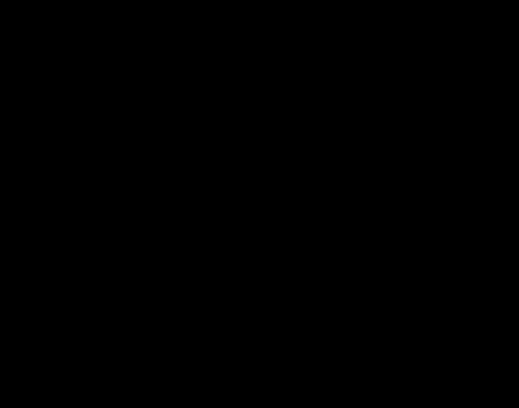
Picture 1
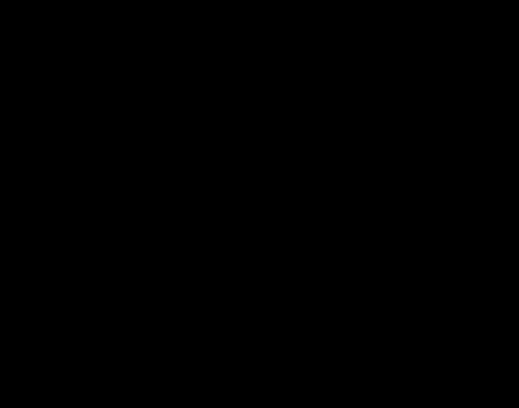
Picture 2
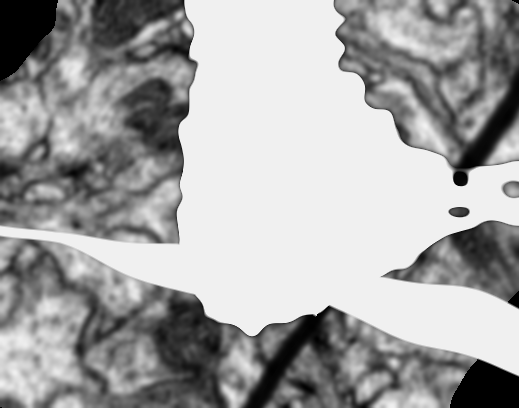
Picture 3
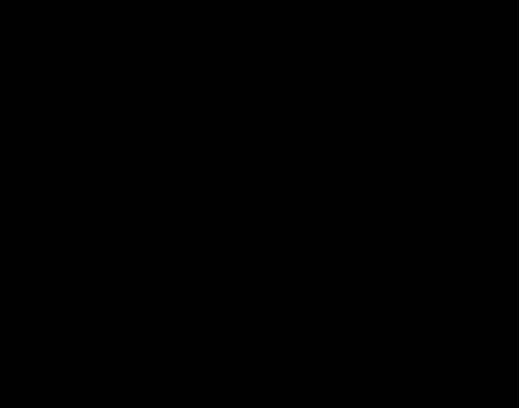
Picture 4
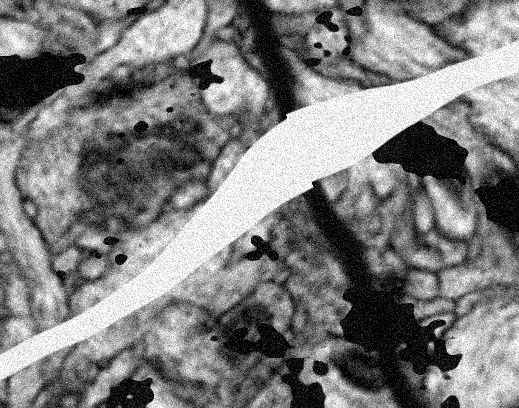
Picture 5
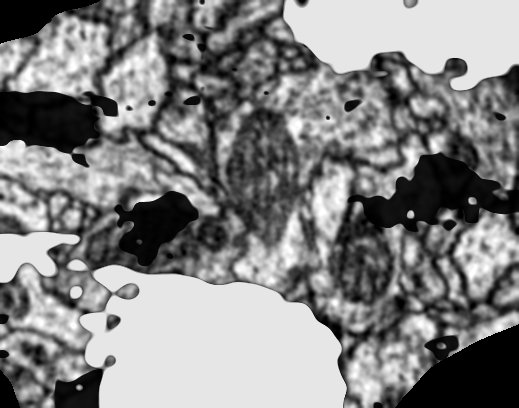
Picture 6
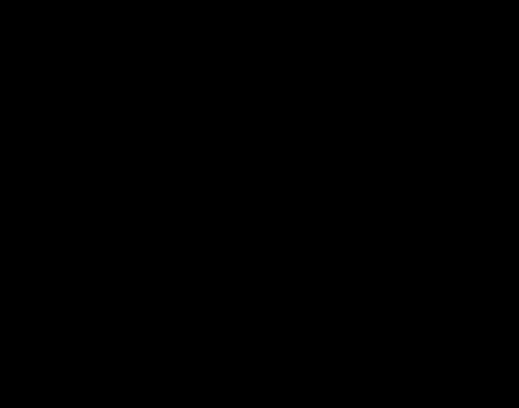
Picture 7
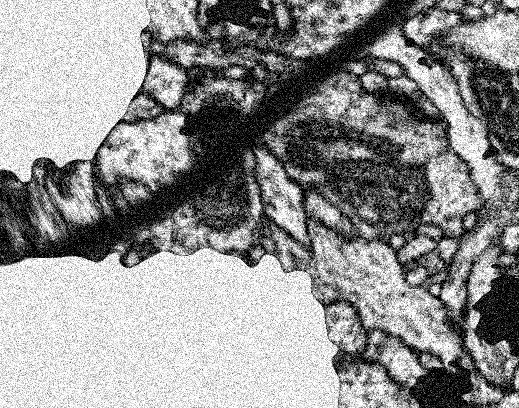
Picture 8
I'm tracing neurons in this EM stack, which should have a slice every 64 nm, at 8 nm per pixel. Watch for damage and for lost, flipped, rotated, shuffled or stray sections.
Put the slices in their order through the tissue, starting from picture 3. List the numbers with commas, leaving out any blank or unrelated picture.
3, 5, 8, 6

